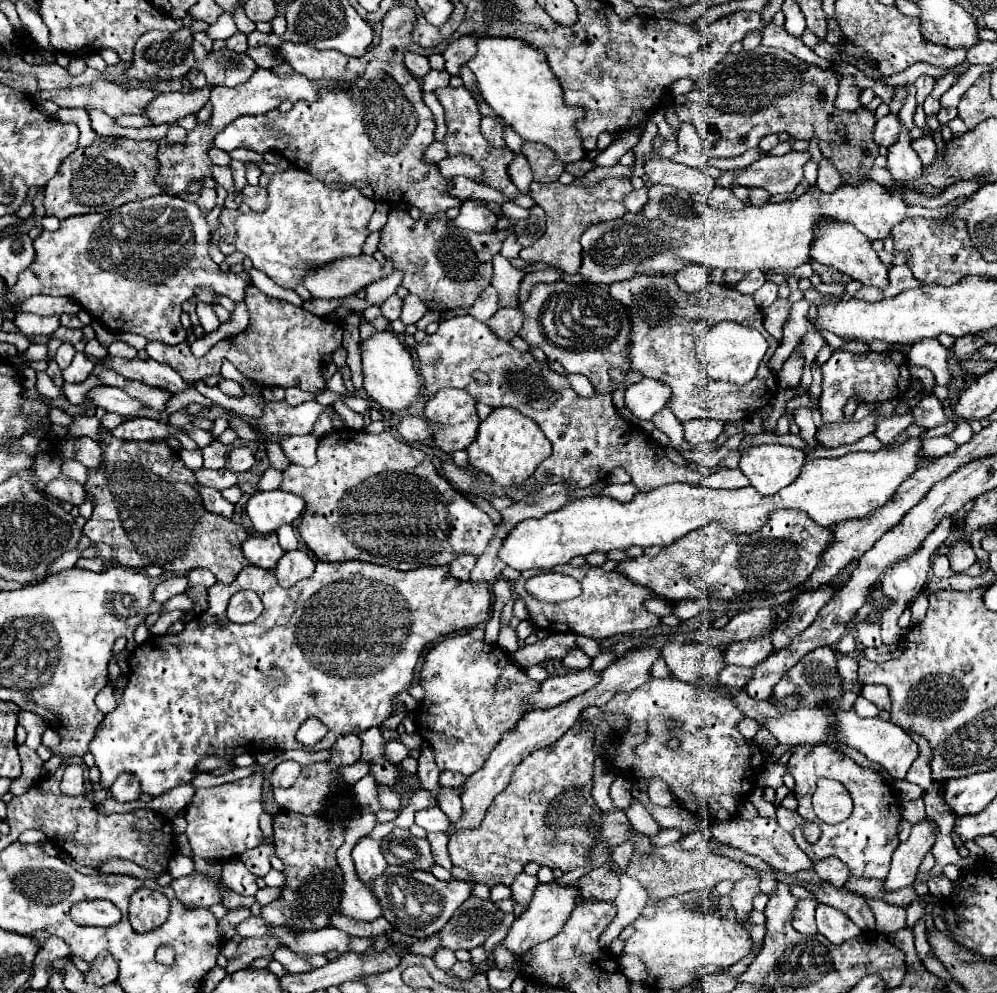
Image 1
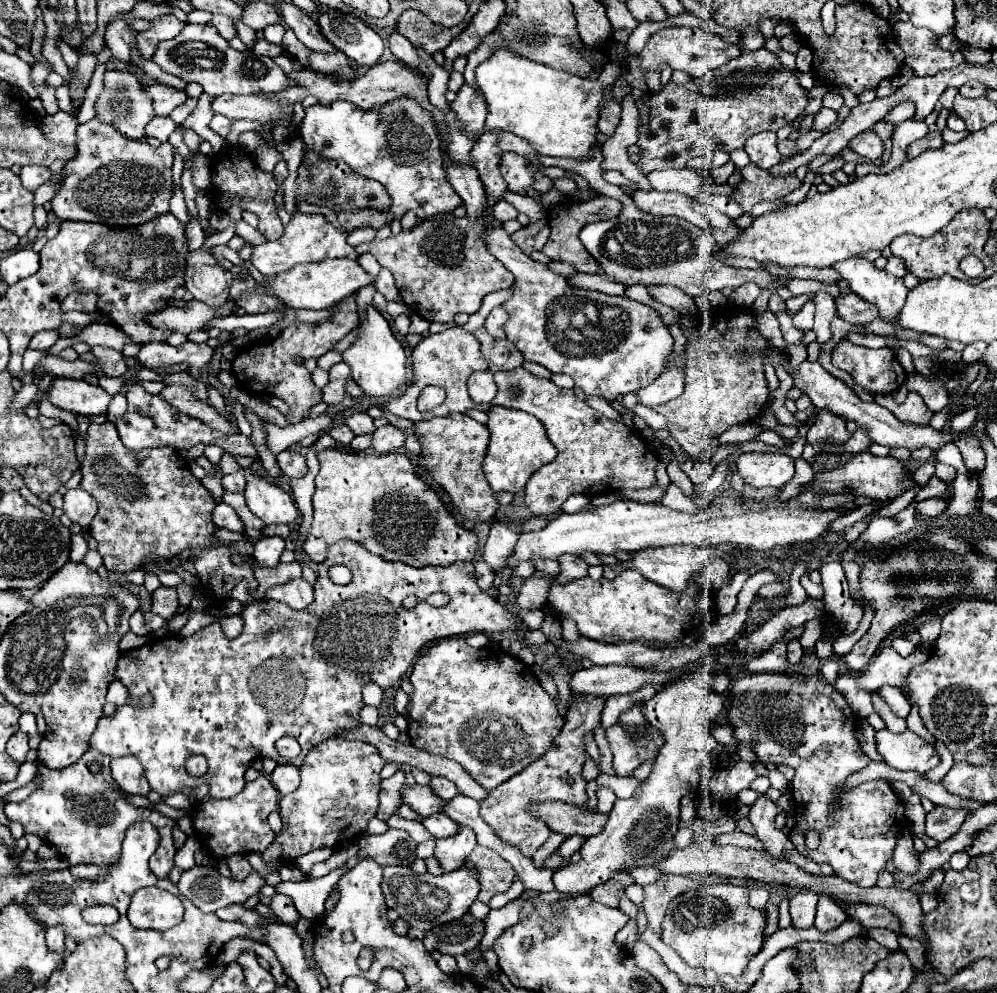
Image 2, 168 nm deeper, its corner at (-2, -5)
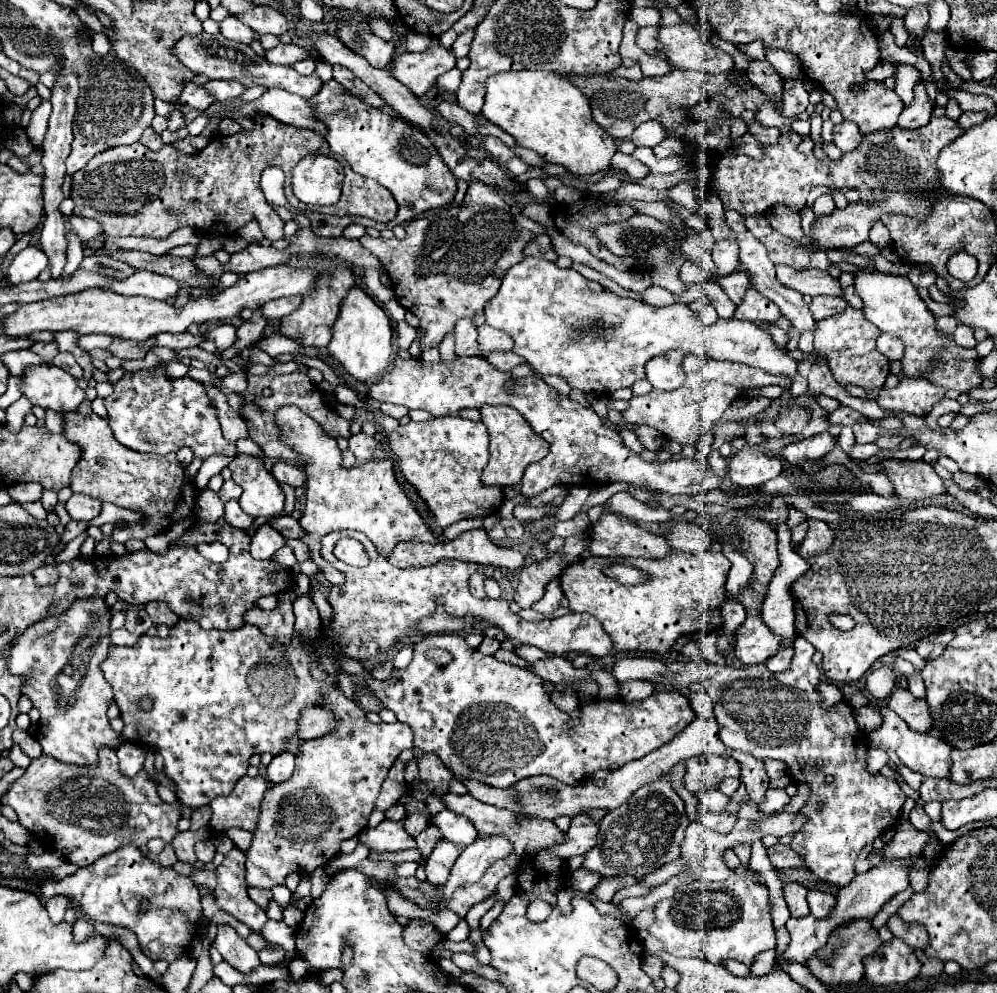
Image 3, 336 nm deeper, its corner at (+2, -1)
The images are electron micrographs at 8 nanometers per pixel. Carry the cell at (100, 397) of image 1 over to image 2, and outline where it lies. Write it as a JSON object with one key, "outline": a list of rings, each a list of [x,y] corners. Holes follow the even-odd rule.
{"outline":[[[54,378],[50,386],[50,402],[70,410],[74,414],[106,414],[112,396],[100,386],[92,386],[84,380]]]}

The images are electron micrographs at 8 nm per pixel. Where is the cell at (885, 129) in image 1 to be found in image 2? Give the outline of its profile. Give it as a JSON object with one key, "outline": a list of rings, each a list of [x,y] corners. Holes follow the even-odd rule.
{"outline":[[[868,130],[868,132],[862,132],[862,134],[858,134],[856,138],[852,138],[850,148],[852,148],[856,154],[860,154],[860,156],[866,156],[866,158],[870,158],[870,160],[876,160],[876,158],[880,158],[882,152],[884,152],[884,142],[880,140],[880,136],[878,136],[876,132]]]}

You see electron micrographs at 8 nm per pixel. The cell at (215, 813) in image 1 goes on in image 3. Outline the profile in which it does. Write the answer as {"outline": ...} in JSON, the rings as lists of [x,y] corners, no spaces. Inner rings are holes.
{"outline":[[[262,776],[240,778],[228,796],[216,796],[210,802],[210,828],[216,832],[224,832],[226,828],[236,826],[252,832],[258,822],[262,796],[268,788],[270,782],[266,782]]]}

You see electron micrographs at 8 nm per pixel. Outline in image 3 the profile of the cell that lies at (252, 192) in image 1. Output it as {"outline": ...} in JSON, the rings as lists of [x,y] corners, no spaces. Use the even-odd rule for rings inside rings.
{"outline":[[[274,118],[252,120],[256,124],[254,130],[240,130],[222,136],[222,140],[212,138],[204,150],[190,156],[174,146],[162,146],[162,150],[152,152],[140,142],[96,154],[84,170],[74,174],[74,214],[100,222],[106,236],[168,238],[174,230],[184,226],[220,236],[236,236],[244,224],[258,220],[266,238],[284,238],[284,220],[280,220],[276,210],[266,202],[260,188],[262,170],[266,166],[282,168],[286,176],[286,192],[290,192],[292,168],[298,160],[306,154],[332,156],[332,150],[326,138],[312,130],[288,126]],[[180,172],[186,172],[188,180],[180,180]]]}

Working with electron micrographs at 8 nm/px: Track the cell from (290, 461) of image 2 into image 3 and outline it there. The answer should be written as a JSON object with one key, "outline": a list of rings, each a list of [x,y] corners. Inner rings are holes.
{"outline":[[[278,462],[278,464],[274,464],[272,474],[274,474],[274,478],[278,482],[284,482],[284,484],[288,484],[292,488],[304,486],[304,472],[302,472],[302,468],[298,468],[298,466],[290,464],[290,462]]]}

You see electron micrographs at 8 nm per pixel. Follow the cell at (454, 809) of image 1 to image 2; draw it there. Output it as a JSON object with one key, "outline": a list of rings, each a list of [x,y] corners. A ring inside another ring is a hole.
{"outline":[[[438,776],[432,778],[432,788],[434,788],[434,792],[436,792],[440,798],[454,798],[454,796],[460,794],[458,788],[456,788],[450,780],[438,778]]]}

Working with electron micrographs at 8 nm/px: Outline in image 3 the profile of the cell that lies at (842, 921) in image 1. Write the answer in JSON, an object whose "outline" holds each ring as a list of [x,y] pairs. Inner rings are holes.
{"outline":[[[810,890],[808,892],[808,906],[812,916],[824,918],[832,912],[832,906],[836,906],[836,896],[822,892],[822,890]]]}

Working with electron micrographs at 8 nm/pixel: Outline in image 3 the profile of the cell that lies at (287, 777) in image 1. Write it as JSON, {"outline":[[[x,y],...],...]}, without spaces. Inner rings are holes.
{"outline":[[[288,752],[274,756],[274,760],[268,766],[268,778],[270,778],[272,784],[280,784],[280,782],[284,782],[284,780],[288,780],[292,776],[292,772],[294,772],[294,758],[296,756],[288,754]]]}

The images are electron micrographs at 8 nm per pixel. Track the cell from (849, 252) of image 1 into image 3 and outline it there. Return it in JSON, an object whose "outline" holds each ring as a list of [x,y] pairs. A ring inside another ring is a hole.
{"outline":[[[858,270],[854,280],[856,294],[864,300],[864,314],[866,318],[876,324],[882,332],[894,334],[904,342],[904,356],[902,356],[902,372],[906,376],[920,376],[926,366],[932,364],[932,358],[938,356],[938,370],[934,372],[934,382],[944,388],[954,390],[972,390],[980,384],[980,362],[976,350],[960,348],[952,340],[952,336],[944,336],[936,330],[936,316],[928,310],[924,300],[920,300],[916,288],[906,276],[890,276],[884,272],[868,272]]]}

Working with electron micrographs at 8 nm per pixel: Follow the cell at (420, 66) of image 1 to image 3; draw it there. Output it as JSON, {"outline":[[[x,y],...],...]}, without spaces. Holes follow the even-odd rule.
{"outline":[[[370,18],[370,30],[376,34],[376,36],[380,36],[380,38],[384,38],[384,40],[394,40],[396,38],[396,32],[394,32],[394,28],[392,28],[392,24],[386,20],[386,18]]]}

